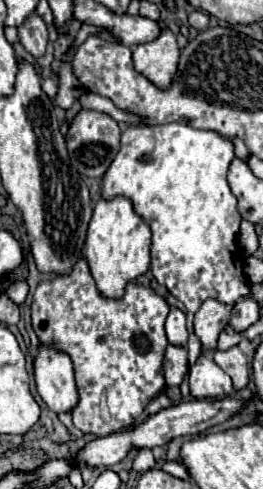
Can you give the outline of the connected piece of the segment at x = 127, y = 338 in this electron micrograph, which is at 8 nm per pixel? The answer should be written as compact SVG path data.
M78 260L72 274L56 276L50 282L40 282L32 300L32 328L42 344L54 344L64 350L74 364L74 378L78 388L78 404L72 408L74 426L84 434L104 436L120 432L130 426L148 406L148 402L164 388L162 360L168 346L164 334L164 320L168 316L168 304L152 288L130 282L126 294L120 300L100 296L96 282L88 270L86 260Z

